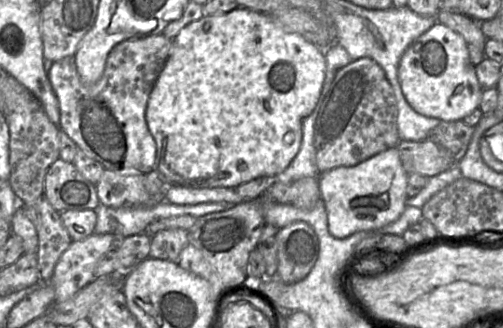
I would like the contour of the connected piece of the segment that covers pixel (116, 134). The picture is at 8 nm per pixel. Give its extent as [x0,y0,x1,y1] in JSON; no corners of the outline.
[47,34,172,174]

